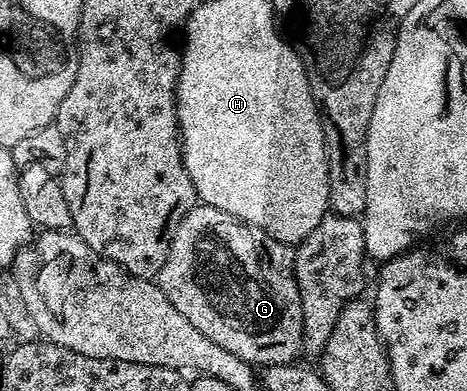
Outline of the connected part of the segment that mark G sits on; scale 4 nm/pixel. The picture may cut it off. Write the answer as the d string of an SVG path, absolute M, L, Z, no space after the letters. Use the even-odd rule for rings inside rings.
M193 205L187 208L187 210L179 216L179 219L170 235L166 265L162 265L158 276L160 289L166 297L170 299L171 304L173 304L195 328L200 329L206 337L210 337L211 341L222 345L222 349L230 349L230 353L242 357L247 363L265 368L273 367L274 365L282 365L283 363L297 362L298 356L296 356L296 354L301 354L304 345L304 326L302 325L302 297L300 296L298 281L294 273L294 265L292 264L293 252L290 250L289 244L280 243L277 239L270 237L264 231L257 231L255 227L242 222L241 219L235 219L230 213L226 213L222 209Z

